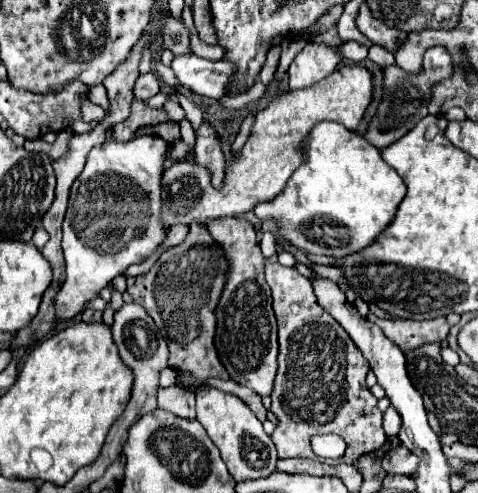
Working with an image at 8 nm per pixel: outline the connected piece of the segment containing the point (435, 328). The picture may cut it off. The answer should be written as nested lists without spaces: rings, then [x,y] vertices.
[[[369,312],[367,319],[376,323],[382,329],[382,333],[402,351],[412,351],[412,347],[420,347],[420,343],[444,341],[450,331],[446,317],[430,319],[430,321],[412,321],[412,319],[378,318]]]

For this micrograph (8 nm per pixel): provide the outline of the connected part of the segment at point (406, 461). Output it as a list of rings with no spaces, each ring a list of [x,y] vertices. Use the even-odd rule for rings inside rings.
[[[398,445],[394,449],[390,449],[384,459],[384,469],[386,473],[398,473],[398,475],[406,475],[406,477],[414,477],[418,471],[418,457],[404,445]]]

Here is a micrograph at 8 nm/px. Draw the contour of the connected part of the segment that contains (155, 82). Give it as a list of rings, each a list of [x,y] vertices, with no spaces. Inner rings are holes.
[[[150,71],[150,73],[146,73],[146,75],[140,75],[138,79],[136,79],[136,85],[134,85],[134,97],[138,99],[150,99],[152,95],[156,95],[160,91],[160,79],[158,79],[158,75],[154,73],[154,71]]]

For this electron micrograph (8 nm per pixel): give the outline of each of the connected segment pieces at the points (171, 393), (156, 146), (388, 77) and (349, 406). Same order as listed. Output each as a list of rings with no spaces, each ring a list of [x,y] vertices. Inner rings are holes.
[[[176,385],[168,389],[158,389],[158,407],[178,415],[180,419],[196,419],[194,393]]]
[[[142,135],[128,143],[108,141],[92,147],[84,171],[76,177],[70,189],[70,203],[66,219],[62,225],[62,249],[66,259],[66,281],[54,297],[56,323],[64,323],[84,313],[86,305],[100,297],[100,291],[118,275],[124,275],[126,269],[134,263],[144,261],[154,253],[160,243],[166,239],[168,229],[160,225],[160,179],[162,163],[168,143],[156,135]]]
[[[436,45],[432,47],[432,69],[422,69],[416,75],[406,73],[404,69],[400,69],[398,65],[390,65],[384,67],[384,83],[382,83],[382,101],[364,133],[364,137],[368,139],[368,143],[372,143],[378,149],[388,147],[390,143],[398,141],[400,137],[404,137],[420,119],[424,119],[428,115],[428,103],[430,103],[430,95],[432,95],[432,87],[444,79],[450,79],[454,73],[454,61],[450,57],[450,53],[442,47]]]
[[[264,263],[266,283],[272,291],[272,307],[278,319],[278,341],[280,341],[280,353],[278,353],[278,373],[272,387],[272,413],[278,419],[278,425],[274,433],[270,435],[280,459],[288,457],[306,457],[306,459],[318,459],[326,463],[352,463],[364,453],[372,453],[380,449],[388,437],[382,429],[382,413],[378,409],[378,399],[368,391],[364,379],[368,373],[368,363],[358,351],[358,347],[352,343],[348,333],[336,323],[336,319],[326,313],[314,295],[312,283],[302,277],[296,269],[284,267],[280,263]],[[322,433],[336,433],[346,441],[346,453],[340,459],[322,459],[316,457],[310,447],[310,437],[322,435]]]

